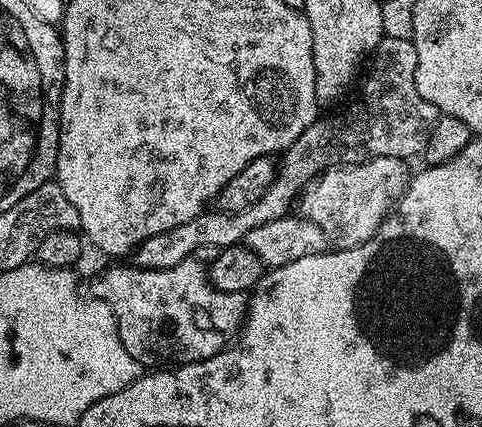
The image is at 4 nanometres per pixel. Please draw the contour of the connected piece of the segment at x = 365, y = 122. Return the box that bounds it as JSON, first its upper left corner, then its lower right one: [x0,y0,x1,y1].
[131,36,439,270]

